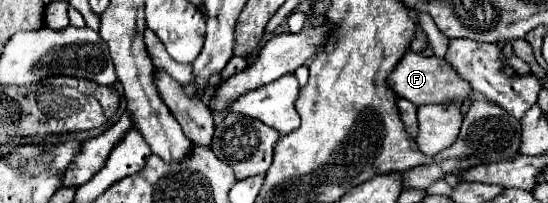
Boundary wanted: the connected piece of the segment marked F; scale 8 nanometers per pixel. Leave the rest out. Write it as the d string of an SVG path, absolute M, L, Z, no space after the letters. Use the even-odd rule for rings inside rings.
M413 50L405 52L405 56L399 60L399 64L395 66L395 70L387 80L395 96L405 98L417 106L433 104L433 102L459 102L467 98L467 94L471 92L471 86L443 58L437 58L437 56L429 58Z

